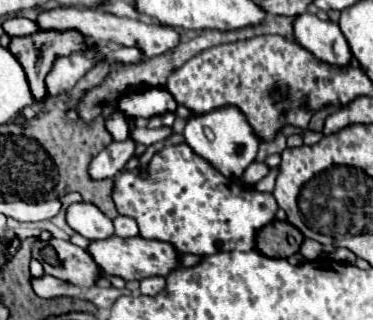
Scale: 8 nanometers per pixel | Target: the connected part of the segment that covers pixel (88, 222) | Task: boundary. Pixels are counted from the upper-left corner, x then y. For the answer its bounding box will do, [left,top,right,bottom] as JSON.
[65,201,113,241]

